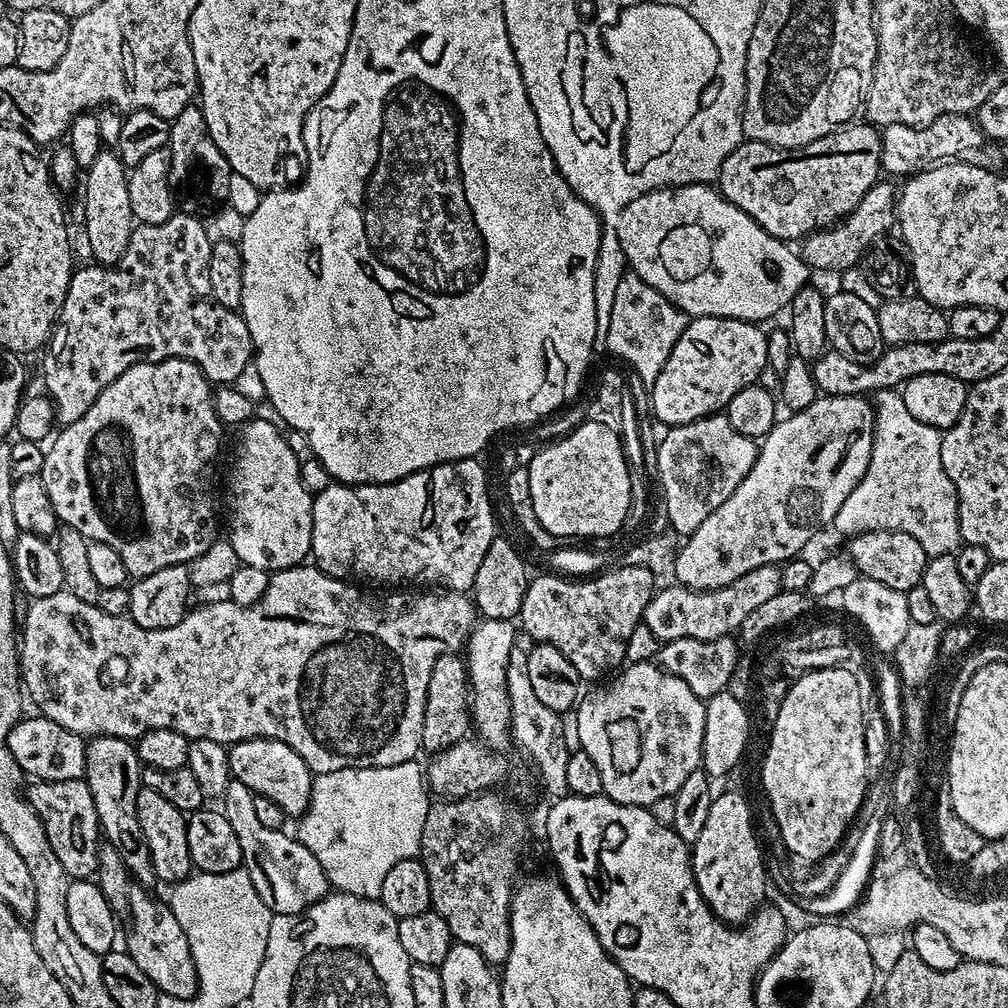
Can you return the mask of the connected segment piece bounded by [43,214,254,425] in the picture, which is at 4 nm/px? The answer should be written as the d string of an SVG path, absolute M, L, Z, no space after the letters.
M173 214L166 222L137 223L130 234L130 246L126 246L126 254L122 254L117 264L77 267L73 271L56 327L43 353L43 391L51 400L61 425L78 422L94 406L94 398L135 364L189 360L199 366L213 385L235 385L238 374L254 360L254 349L243 316L219 304L210 290L208 271L212 245L205 221L199 215Z

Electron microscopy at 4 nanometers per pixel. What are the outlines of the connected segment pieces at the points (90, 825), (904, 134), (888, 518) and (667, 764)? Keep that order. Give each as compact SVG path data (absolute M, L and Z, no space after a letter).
M37 779L27 785L26 798L38 814L46 830L46 838L50 838L50 850L54 850L58 862L62 862L62 870L66 870L68 877L72 880L95 877L102 833L98 810L94 810L94 794L90 794L87 782L84 779L70 781Z
M942 114L942 118L934 118L930 126L921 128L897 124L883 125L880 162L887 175L889 172L892 176L907 178L945 162L995 165L996 152L991 147L995 148L986 139L984 131L971 115Z
M887 388L881 392L875 393L874 407L876 410L876 429L874 430L874 442L872 443L872 453L870 454L870 462L866 466L866 474L862 474L862 478L858 482L858 486L854 486L854 490L850 490L850 498L846 498L846 502L842 502L842 506L838 506L838 514L832 519L831 527L837 528L844 535L844 538L851 538L862 534L863 532L873 532L874 530L890 530L891 532L905 532L910 534L910 538L915 538L922 550L926 550L926 554L931 558L934 556L950 556L955 553L956 549L961 547L960 523L958 522L958 498L954 490L954 482L950 482L950 478L946 474L946 470L942 466L942 442L940 441L942 432L939 428L931 428L922 422L918 422L918 418L914 418L914 414L910 414L906 410L906 402L903 395L899 391Z
M656 662L628 664L616 678L617 680L609 688L604 688L601 692L594 693L593 696L585 695L576 708L581 746L586 754L590 754L590 758L598 765L598 770L602 773L603 795L608 796L619 804L632 804L636 808L642 808L652 802L658 802L658 798L675 796L676 791L682 786L682 782L686 782L686 778L690 778L690 774L701 767L702 734L704 733L704 723L706 722L705 701L699 700L694 694L694 690L690 690L690 686L686 686L686 682L682 682L682 678L664 671Z

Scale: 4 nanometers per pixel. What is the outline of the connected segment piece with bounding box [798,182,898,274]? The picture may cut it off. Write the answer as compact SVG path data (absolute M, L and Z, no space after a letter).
M878 182L858 202L852 213L845 216L842 222L837 222L827 228L817 228L803 237L798 248L799 256L804 259L809 269L820 272L835 272L841 274L848 268L857 267L865 259L866 253L873 247L872 244L888 227L896 224L897 189L891 188L885 182Z

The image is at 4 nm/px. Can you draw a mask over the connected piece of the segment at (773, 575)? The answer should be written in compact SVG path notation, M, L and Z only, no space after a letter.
M774 564L758 566L758 570L750 570L750 574L742 574L742 578L734 578L734 582L709 592L699 592L687 588L684 584L672 582L653 591L644 611L642 623L650 626L650 630L654 630L654 634L658 634L662 642L674 638L713 640L732 636L740 624L746 622L746 618L750 618L754 610L758 610L758 606L774 598L774 594L778 594L781 590L780 568Z

